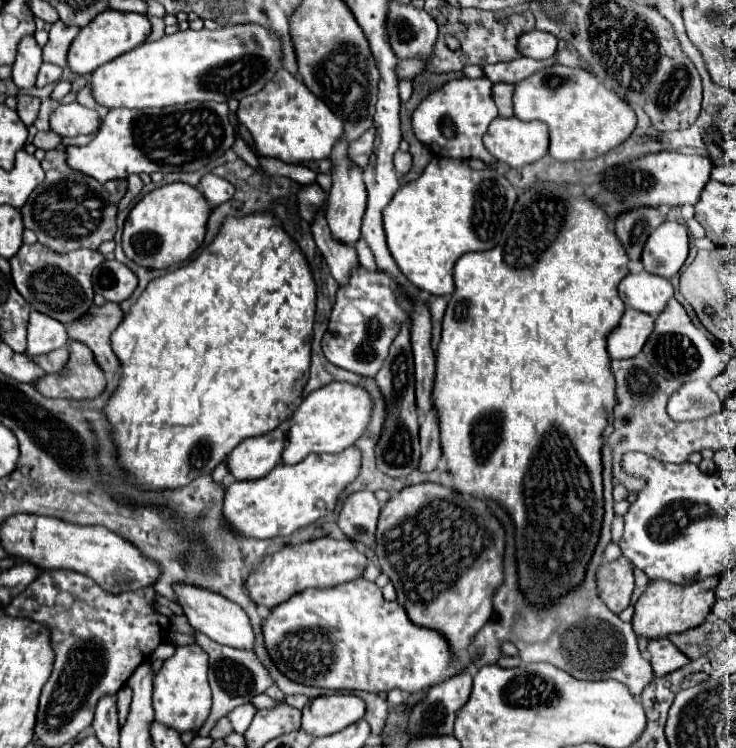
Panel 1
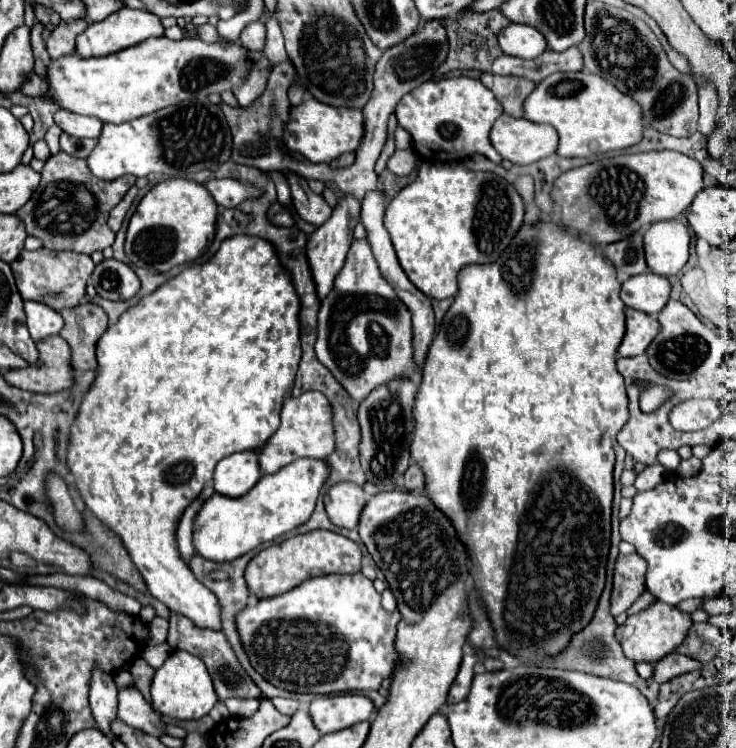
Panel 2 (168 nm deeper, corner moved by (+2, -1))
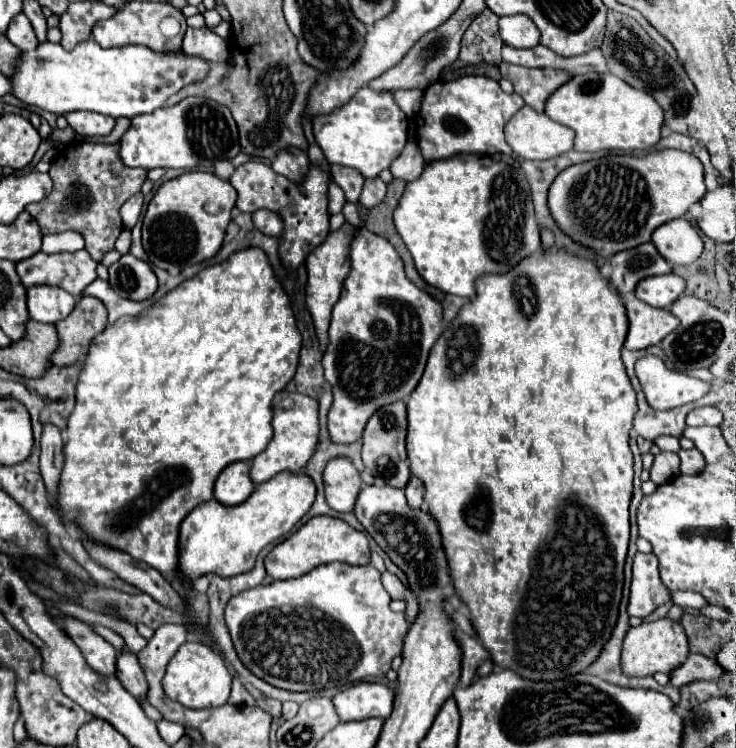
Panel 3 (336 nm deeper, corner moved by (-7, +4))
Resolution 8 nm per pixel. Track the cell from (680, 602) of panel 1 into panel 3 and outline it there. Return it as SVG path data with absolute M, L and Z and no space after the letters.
M659 618L653 622L643 622L637 628L629 628L625 642L623 642L623 656L621 656L621 668L629 676L651 676L655 672L669 674L673 668L683 664L687 660L689 646L685 630L679 622L671 618Z

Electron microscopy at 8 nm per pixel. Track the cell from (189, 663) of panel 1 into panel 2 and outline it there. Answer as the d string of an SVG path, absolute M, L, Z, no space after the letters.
M172 651L164 661L164 665L156 669L152 681L152 707L156 711L174 719L200 719L208 715L208 711L216 705L216 701L218 697L212 679L208 677L208 669L196 655L184 651Z

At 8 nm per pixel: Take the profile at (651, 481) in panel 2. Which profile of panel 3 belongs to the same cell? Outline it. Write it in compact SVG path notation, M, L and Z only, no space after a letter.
M671 452L657 454L649 472L651 472L651 480L657 486L669 482L671 478L677 478L679 476L679 456L671 454Z

